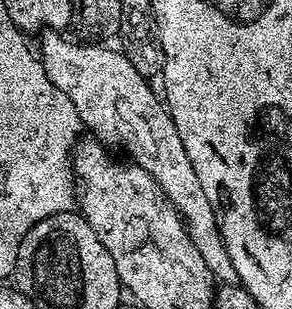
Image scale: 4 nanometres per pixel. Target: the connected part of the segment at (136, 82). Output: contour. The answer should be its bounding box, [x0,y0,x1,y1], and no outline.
[40,31,237,283]

